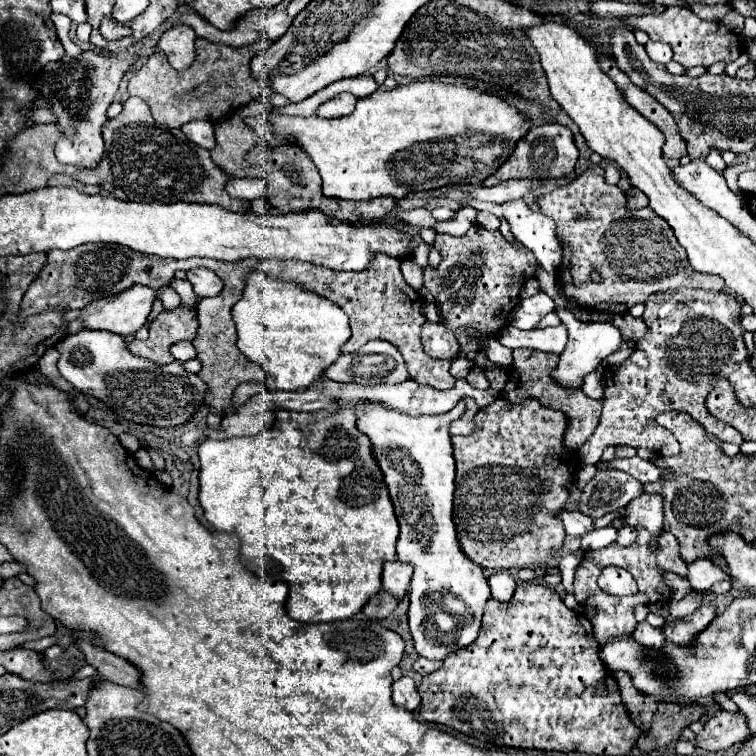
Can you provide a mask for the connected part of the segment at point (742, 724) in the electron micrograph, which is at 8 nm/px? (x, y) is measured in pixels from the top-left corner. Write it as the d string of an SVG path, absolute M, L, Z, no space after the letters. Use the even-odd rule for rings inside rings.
M718 710L712 718L708 718L702 736L698 736L696 740L706 742L706 750L722 752L736 746L738 742L744 742L748 736L750 730L742 712Z

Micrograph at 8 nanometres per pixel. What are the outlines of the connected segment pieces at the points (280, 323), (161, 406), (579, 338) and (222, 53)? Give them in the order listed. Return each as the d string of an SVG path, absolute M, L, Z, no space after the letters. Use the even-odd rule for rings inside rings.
M252 270L246 276L242 298L232 308L232 320L238 330L240 352L264 370L265 384L270 390L296 390L310 386L332 362L336 362L340 348L350 338L348 316L344 316L342 308L336 308L336 304L324 300L324 296L316 296L316 292L300 288L292 280L276 280L262 270Z
M80 330L62 340L62 356L58 372L82 394L94 396L116 410L132 416L136 424L174 428L186 424L204 404L210 388L198 374L184 372L182 362L174 360L168 366L156 366L150 360L134 356L128 350L124 336L104 330Z
M538 267L536 269L536 279L540 283L541 291L549 295L556 303L556 310L554 312L558 314L560 322L564 322L568 326L568 332L570 332L568 344L566 344L564 352L560 354L558 366L552 370L552 380L556 380L556 384L562 384L562 388L580 390L584 386L584 376L594 372L606 356L610 356L612 352L618 350L618 346L622 342L620 330L612 322L592 322L592 324L578 322L572 316L572 312L568 312L567 299L561 291L555 274L547 273L542 267Z
M198 38L196 40L196 58L194 58L192 66L182 72L174 70L168 64L164 52L158 48L158 56L150 56L148 62L132 76L132 80L128 82L128 92L130 92L130 96L140 96L142 100L146 100L150 104L152 116L164 126L180 128L182 124L200 120L200 118L218 122L218 120L234 114L240 106L248 104L250 100L272 94L270 88L266 88L264 84L256 82L250 76L250 60L256 54L264 52L268 46L270 46L270 40L258 40L252 46L234 48L234 46L216 44L216 42ZM200 84L212 84L212 92L208 96L202 96L202 98L196 98L196 100L190 100L188 104L184 104L180 100L180 96L186 96Z

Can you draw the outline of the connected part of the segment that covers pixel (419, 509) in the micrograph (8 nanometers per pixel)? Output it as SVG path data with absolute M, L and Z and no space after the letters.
M460 400L448 414L442 416L404 416L394 408L382 408L382 404L360 404L356 410L356 426L372 442L372 454L380 462L380 470L394 502L394 512L400 524L398 536L398 560L414 566L414 576L410 582L410 632L414 638L416 652L428 660L444 660L450 652L472 644L478 636L482 610L490 598L488 580L482 568L464 556L456 540L456 526L452 522L452 498L454 498L454 456L450 442L450 424L464 416L464 400Z

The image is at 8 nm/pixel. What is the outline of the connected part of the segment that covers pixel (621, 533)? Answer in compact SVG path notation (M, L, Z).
M624 524L624 526L618 530L618 538L616 538L616 542L620 542L622 546L628 546L628 544L634 542L634 538L636 538L636 530L634 530L632 526Z

